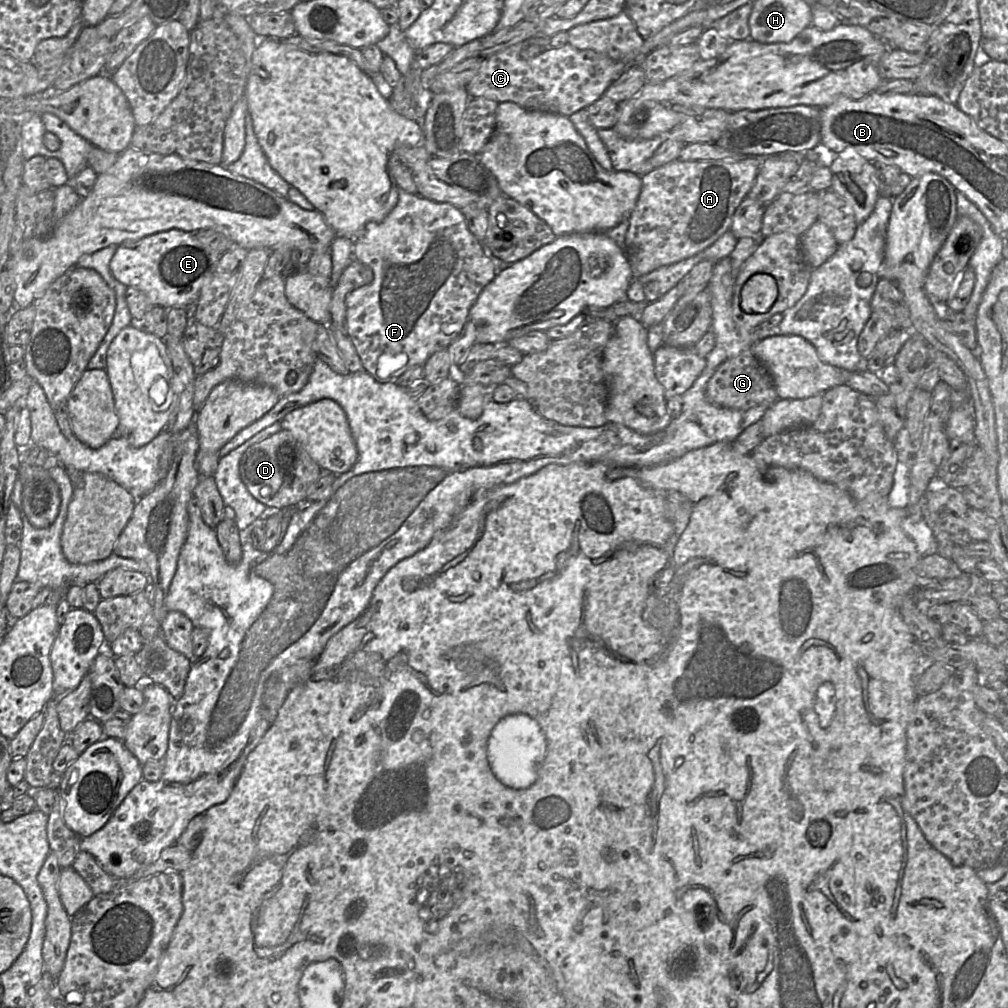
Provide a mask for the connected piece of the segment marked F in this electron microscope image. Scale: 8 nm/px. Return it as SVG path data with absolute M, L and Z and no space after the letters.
M399 189L398 202L392 211L381 222L367 222L362 230L353 238L353 257L368 265L373 271L373 281L351 291L346 297L345 333L351 340L365 372L380 383L395 382L403 373L414 366L423 366L435 352L446 349L458 337L469 320L469 311L482 290L495 277L492 258L484 245L469 230L465 217L458 207L424 198L418 194L410 194Z

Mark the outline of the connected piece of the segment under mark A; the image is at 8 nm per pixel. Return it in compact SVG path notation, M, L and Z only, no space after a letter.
M764 158L676 159L642 176L642 189L628 217L625 238L633 280L698 254L730 230L734 213L749 194Z

